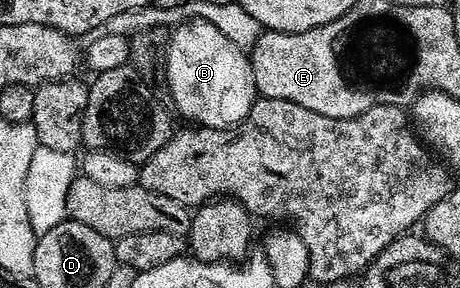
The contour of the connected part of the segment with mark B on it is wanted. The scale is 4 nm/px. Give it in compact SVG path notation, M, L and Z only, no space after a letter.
M189 20L171 33L166 47L166 80L169 96L190 123L206 128L231 128L250 113L258 97L246 51L235 46L206 20Z

